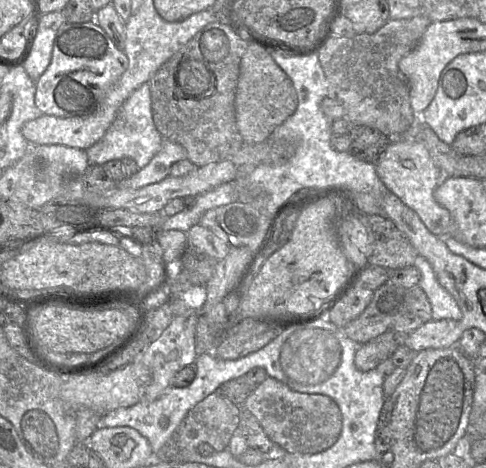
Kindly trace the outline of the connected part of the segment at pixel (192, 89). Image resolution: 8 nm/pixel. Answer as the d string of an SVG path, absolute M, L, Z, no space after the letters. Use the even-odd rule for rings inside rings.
M214 21L164 62L149 80L154 125L163 139L183 146L195 166L229 160L244 144L235 116L235 94L240 62L250 42L226 23Z

